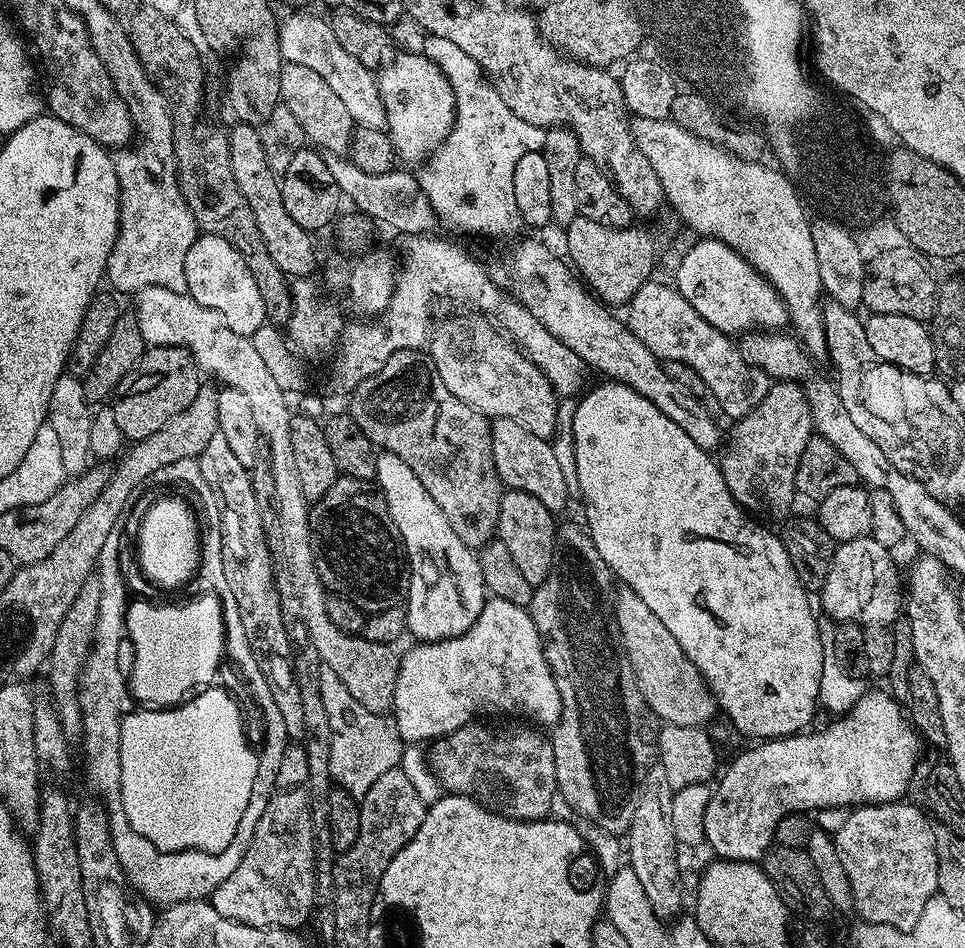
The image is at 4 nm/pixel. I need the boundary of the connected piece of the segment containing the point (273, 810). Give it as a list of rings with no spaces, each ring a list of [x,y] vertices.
[[[289,743],[242,862],[212,892],[210,903],[218,914],[255,928],[302,927],[317,899],[313,807],[307,749],[299,743]]]

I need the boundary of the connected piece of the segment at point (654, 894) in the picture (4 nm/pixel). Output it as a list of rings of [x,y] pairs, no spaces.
[[[653,763],[640,780],[638,806],[634,806],[632,825],[626,833],[627,867],[638,874],[638,882],[642,882],[653,912],[661,918],[675,917],[680,908],[680,864],[676,861],[678,841],[670,814],[674,804],[673,791],[670,781],[666,779],[666,770],[662,770],[660,763]]]

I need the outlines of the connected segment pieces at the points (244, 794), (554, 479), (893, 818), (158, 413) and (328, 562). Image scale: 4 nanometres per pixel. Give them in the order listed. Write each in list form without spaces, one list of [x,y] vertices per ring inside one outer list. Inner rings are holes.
[[[207,687],[175,706],[140,708],[122,717],[119,774],[123,812],[131,828],[163,852],[221,853],[233,841],[249,804],[259,755],[244,736],[235,700],[216,687]]]
[[[495,418],[491,426],[494,470],[498,470],[501,485],[513,492],[534,494],[534,498],[538,498],[546,510],[560,514],[568,504],[570,481],[566,474],[562,474],[562,466],[558,466],[558,458],[551,443],[538,438],[538,434],[530,434],[526,426],[518,426],[514,418]]]
[[[897,802],[894,804],[866,804],[856,806],[834,832],[839,858],[845,867],[852,887],[852,908],[865,924],[881,924],[905,930],[913,928],[926,910],[926,902],[937,895],[938,850],[934,850],[933,821],[923,807]]]
[[[157,344],[144,351],[135,368],[122,378],[110,400],[114,422],[118,422],[118,430],[122,430],[125,441],[135,442],[154,434],[154,430],[162,430],[174,414],[186,410],[186,406],[194,402],[202,387],[200,379],[202,373],[188,349]]]
[[[337,475],[334,486],[330,486],[322,499],[311,505],[308,521],[314,566],[318,566],[318,574],[329,593],[345,596],[365,614],[379,614],[388,608],[399,608],[405,603],[408,590],[408,555],[396,534],[396,527],[383,496],[369,481]]]

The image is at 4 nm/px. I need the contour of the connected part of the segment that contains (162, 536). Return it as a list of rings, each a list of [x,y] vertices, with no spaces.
[[[177,482],[170,490],[176,496],[164,496],[157,504],[149,503],[140,527],[134,532],[136,559],[145,578],[156,590],[168,590],[173,585],[183,589],[200,564],[200,528],[196,525],[195,512],[200,506],[198,497],[186,485]]]

